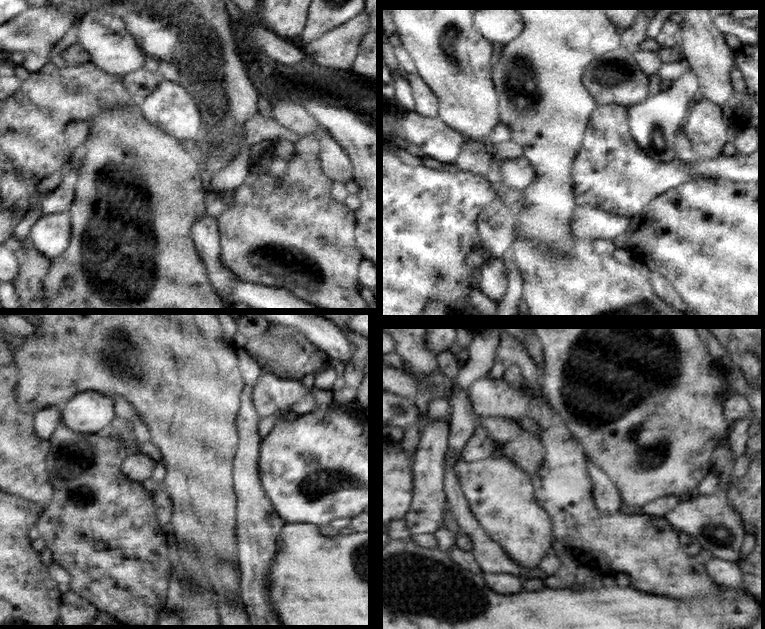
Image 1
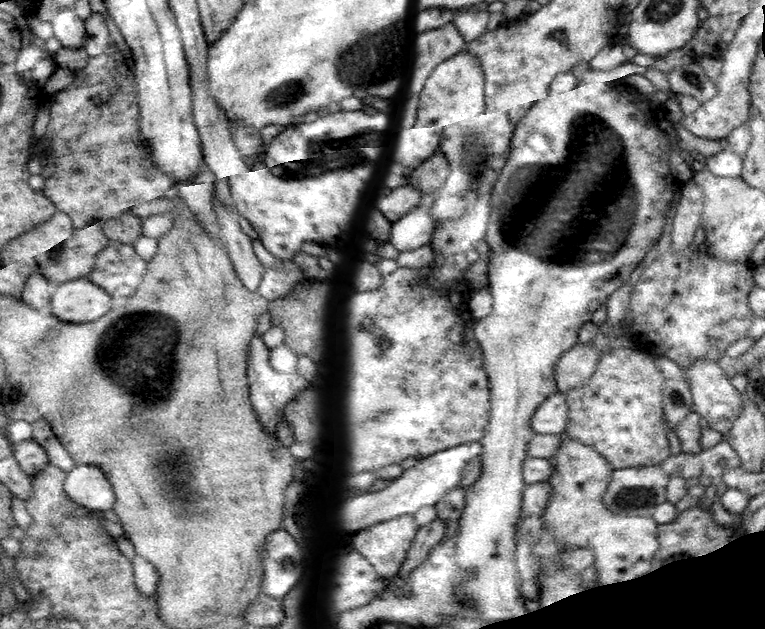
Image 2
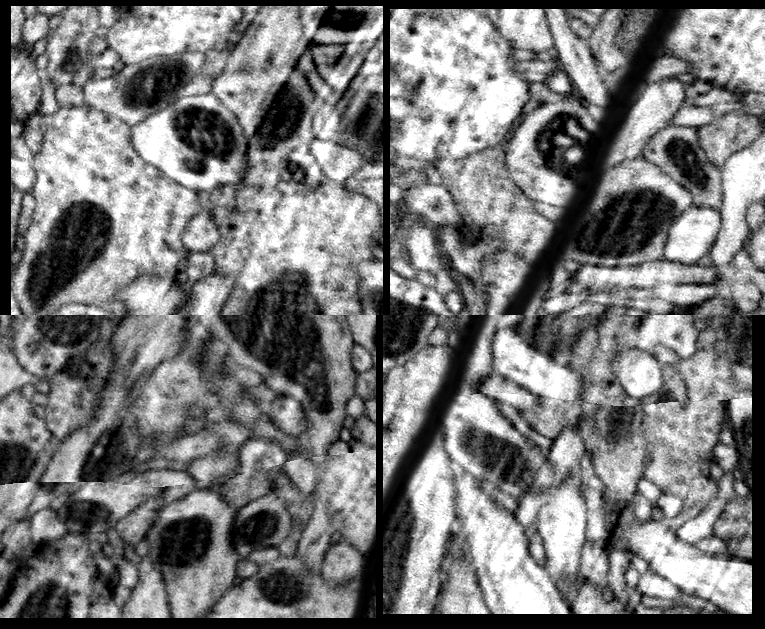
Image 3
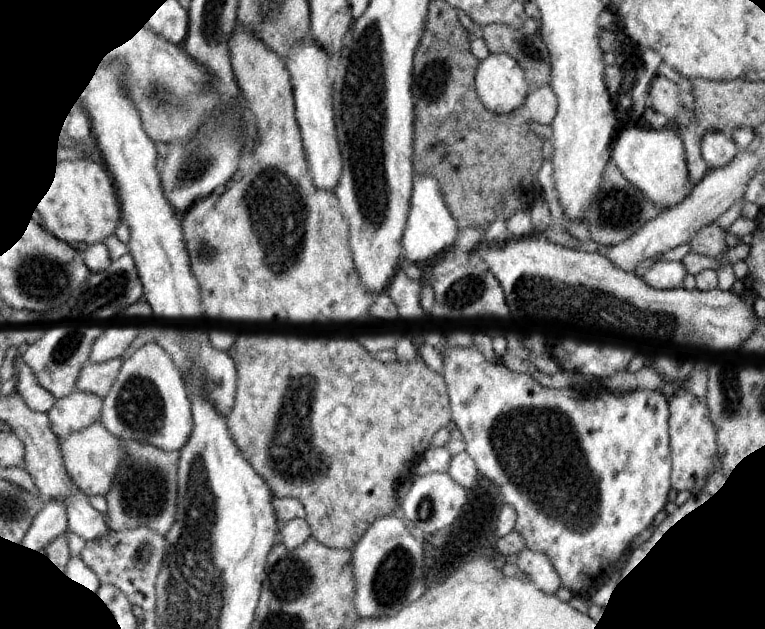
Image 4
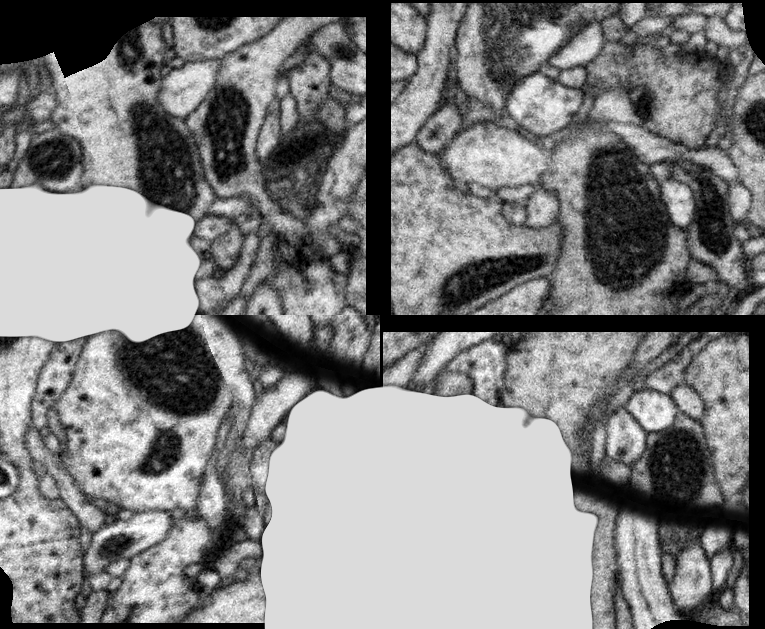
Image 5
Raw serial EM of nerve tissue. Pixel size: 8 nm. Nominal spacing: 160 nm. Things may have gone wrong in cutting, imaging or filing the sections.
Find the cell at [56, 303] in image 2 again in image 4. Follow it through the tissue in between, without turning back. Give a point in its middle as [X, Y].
[501, 85]

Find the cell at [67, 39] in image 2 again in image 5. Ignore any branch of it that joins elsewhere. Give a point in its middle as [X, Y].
[692, 585]

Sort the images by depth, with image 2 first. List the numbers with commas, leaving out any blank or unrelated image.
2, 1, 5, 3, 4

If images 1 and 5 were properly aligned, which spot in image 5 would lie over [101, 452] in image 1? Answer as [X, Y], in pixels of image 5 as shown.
[650, 459]

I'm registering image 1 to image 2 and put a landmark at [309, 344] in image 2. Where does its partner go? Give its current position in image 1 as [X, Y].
[268, 321]

